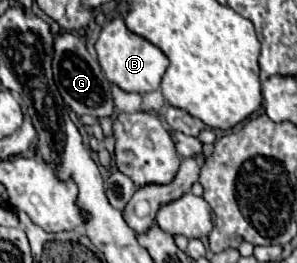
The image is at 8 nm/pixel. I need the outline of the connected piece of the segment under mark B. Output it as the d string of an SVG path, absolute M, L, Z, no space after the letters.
M115 18L101 28L101 34L95 42L95 50L97 50L97 60L99 60L107 80L125 92L145 94L145 92L157 90L161 84L161 78L169 66L167 56L157 46L147 42L145 38L129 32L123 18Z

